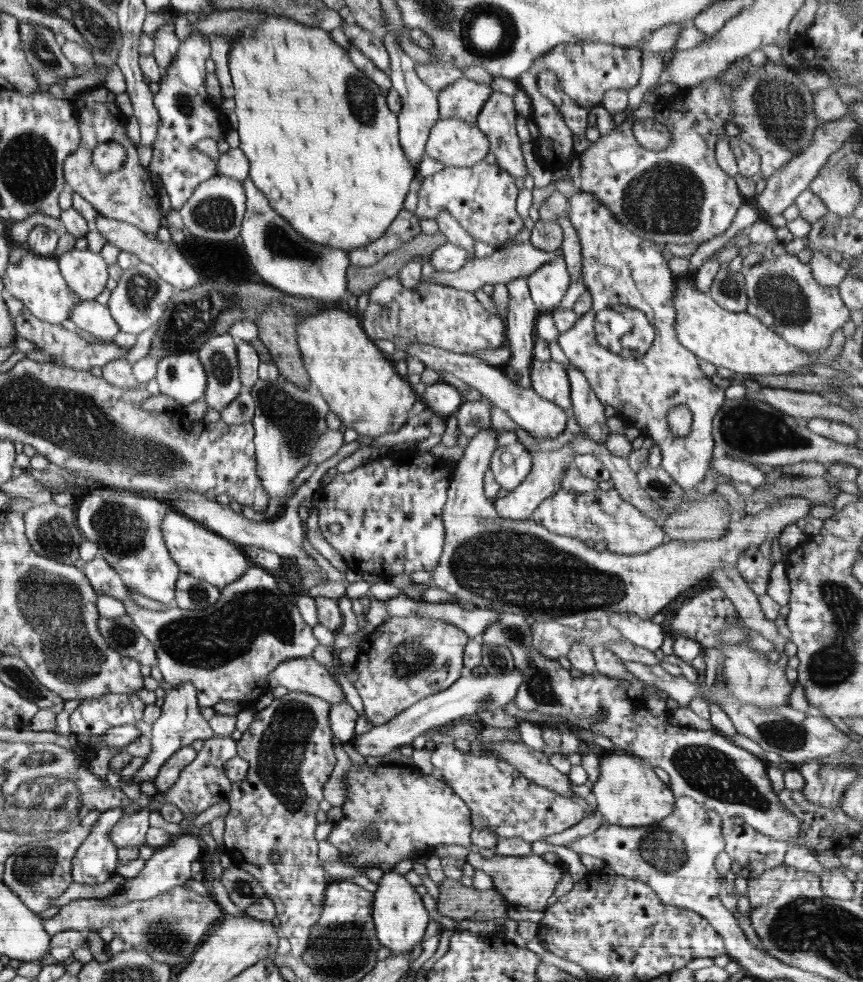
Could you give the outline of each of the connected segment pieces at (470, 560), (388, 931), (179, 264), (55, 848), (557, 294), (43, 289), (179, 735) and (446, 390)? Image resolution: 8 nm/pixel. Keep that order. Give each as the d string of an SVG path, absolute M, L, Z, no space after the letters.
M488 426L469 439L464 455L456 463L449 482L447 501L441 511L445 541L438 564L430 570L433 576L431 585L454 594L462 602L472 602L481 608L512 611L512 614L526 617L532 615L537 620L552 620L574 628L582 627L586 619L604 621L610 618L610 614L628 614L651 621L681 592L710 577L715 568L735 567L738 557L745 550L759 547L766 540L771 542L774 538L778 539L786 526L804 518L814 506L810 499L801 496L781 497L774 502L774 506L766 507L756 515L746 514L740 520L734 518L726 534L719 539L690 542L667 540L644 554L596 551L582 540L550 532L532 518L512 521L498 514L496 501L489 499L483 489L483 478L490 470L491 456L497 446L498 435Z
M385 872L378 883L378 890L373 893L373 921L376 938L382 946L390 950L390 954L405 954L416 949L418 942L424 938L426 926L431 917L424 907L422 893L414 890L414 886L400 872Z
M101 215L96 216L96 220L91 226L104 238L107 238L108 243L117 246L121 251L137 254L142 263L152 266L162 280L170 283L177 291L186 291L198 284L198 280L200 280L198 272L194 272L194 268L181 253L177 243L172 240L168 242L159 241L155 232L145 233L132 224L113 220L112 218L104 218Z
M78 825L68 832L56 833L54 838L22 845L5 860L2 881L14 891L26 907L37 915L51 908L52 902L60 898L66 888L72 884L71 872L74 855L78 847L87 839L92 827Z
M562 254L539 267L527 278L531 299L538 314L555 310L571 284L567 264Z
M10 243L9 263L6 272L1 278L5 284L6 292L23 302L33 315L55 325L71 326L69 320L73 306L80 301L78 295L70 291L64 276L61 274L60 264L56 257L38 255L28 250L27 246L14 245Z
M163 680L160 687L165 690L166 696L161 707L161 715L152 724L150 755L145 758L143 766L132 777L133 782L139 786L143 782L152 782L162 769L162 766L164 766L164 762L170 756L174 756L174 752L180 750L179 748L191 746L194 740L205 741L216 736L209 725L209 721L206 721L202 713L200 713L198 693L196 693L196 687L192 683L184 682L181 686L170 687Z
M446 382L427 385L424 394L419 398L427 408L431 408L444 417L454 415L465 403L463 395L453 385Z

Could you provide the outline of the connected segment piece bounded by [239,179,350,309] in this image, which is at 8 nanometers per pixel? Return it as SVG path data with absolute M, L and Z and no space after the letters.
M250 179L243 181L246 196L245 214L239 232L245 257L256 270L256 278L282 293L296 297L316 298L346 308L349 297L347 271L350 265L347 251L329 246L320 246L304 238L290 226L278 212L274 212L266 196Z

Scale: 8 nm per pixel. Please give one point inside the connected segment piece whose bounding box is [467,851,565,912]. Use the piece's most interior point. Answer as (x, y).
(529, 881)

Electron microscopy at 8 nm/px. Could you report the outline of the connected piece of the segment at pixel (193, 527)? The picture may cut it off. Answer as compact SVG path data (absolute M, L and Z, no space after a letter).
M169 508L161 522L162 534L169 553L182 573L202 579L222 590L226 585L238 580L250 566L250 560L241 546L218 536L204 525Z

